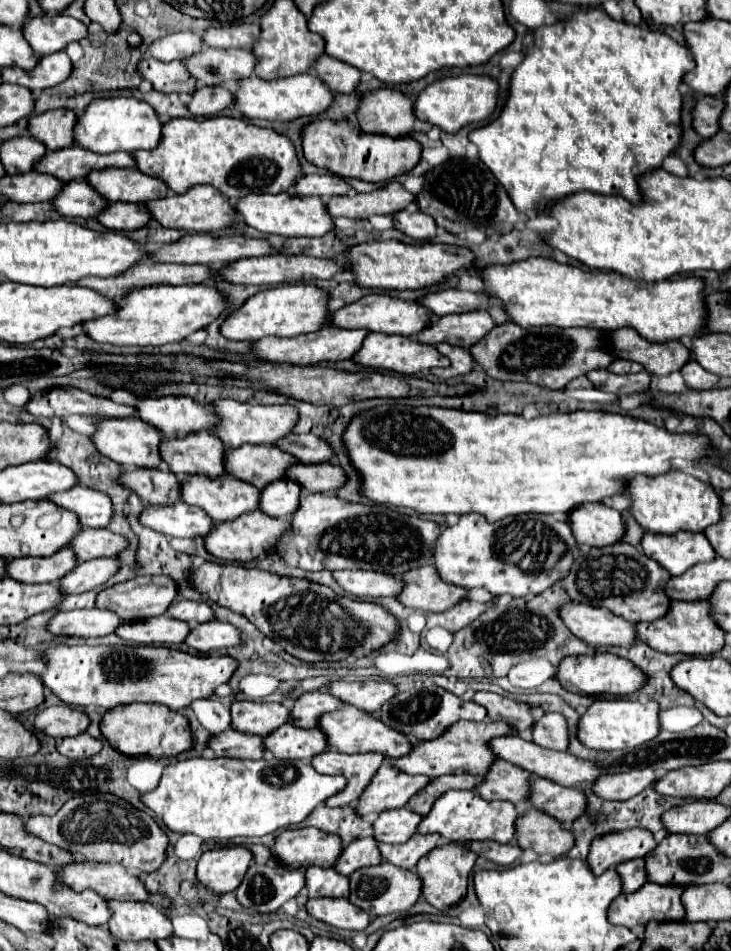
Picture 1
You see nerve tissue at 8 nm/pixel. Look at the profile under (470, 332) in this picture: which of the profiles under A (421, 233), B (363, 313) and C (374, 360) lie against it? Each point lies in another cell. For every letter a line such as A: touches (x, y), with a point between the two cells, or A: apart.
A: apart
B: touches (425, 327)
C: touches (423, 342)

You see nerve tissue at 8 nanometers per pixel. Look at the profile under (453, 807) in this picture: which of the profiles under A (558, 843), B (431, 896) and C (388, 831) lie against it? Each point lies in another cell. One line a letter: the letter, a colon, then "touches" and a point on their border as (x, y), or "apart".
A: touches (514, 828)
B: touches (454, 840)
C: touches (419, 823)

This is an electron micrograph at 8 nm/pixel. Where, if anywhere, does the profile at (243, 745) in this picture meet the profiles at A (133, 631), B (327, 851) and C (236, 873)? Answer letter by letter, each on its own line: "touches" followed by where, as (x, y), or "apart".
A: apart
B: apart
C: apart

